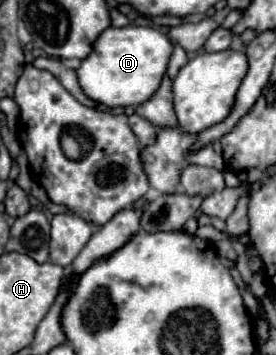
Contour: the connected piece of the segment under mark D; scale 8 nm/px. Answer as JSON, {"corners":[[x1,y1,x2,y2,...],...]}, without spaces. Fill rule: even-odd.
{"corners":[[139,25,107,27,93,43,91,55,83,59,77,69,79,85,89,99,103,103,107,107,135,107,149,99,153,91,157,91,167,71,171,51,171,39,157,29]]}

